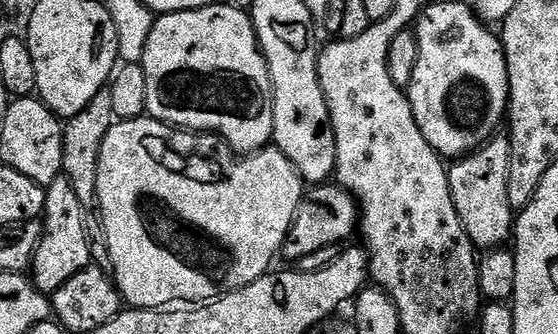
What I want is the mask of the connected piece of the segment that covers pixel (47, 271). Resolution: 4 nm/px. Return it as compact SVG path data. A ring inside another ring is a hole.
M66 176L57 177L46 189L42 242L32 266L32 280L40 292L53 295L57 289L64 287L64 283L68 283L68 279L92 264L90 234L86 228L87 212L80 203L80 195L76 195L75 188Z

